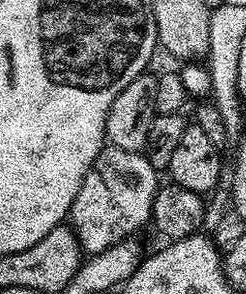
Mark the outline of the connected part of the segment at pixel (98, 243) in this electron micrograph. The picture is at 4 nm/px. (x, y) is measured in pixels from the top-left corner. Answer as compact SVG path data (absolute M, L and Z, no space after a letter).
M112 146L102 148L91 170L87 170L83 186L79 186L79 194L75 194L75 202L67 217L77 241L81 243L82 253L103 252L136 237L137 231L150 223L159 187L157 176L158 169L151 166L148 155Z

